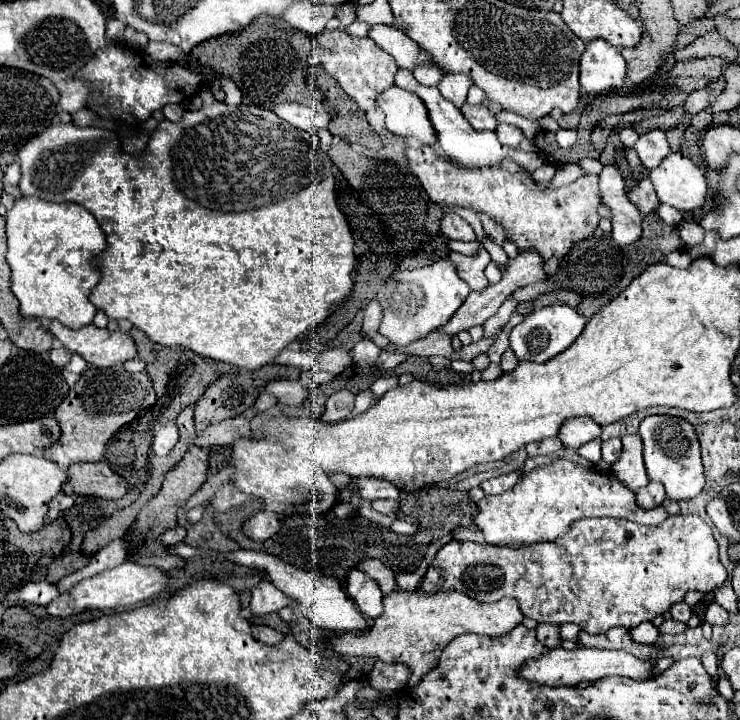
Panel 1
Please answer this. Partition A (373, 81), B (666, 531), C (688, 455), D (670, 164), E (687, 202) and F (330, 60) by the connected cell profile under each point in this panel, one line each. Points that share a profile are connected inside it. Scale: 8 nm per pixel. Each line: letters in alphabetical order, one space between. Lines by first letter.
A F
B
C
D E

